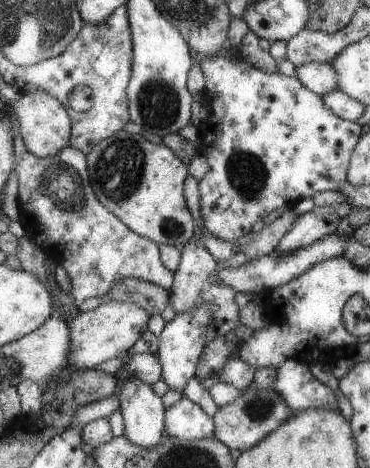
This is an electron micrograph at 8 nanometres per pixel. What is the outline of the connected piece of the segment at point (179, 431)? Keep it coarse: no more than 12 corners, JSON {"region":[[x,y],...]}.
{"region":[[183,396],[167,407],[165,435],[215,438],[215,421]]}

